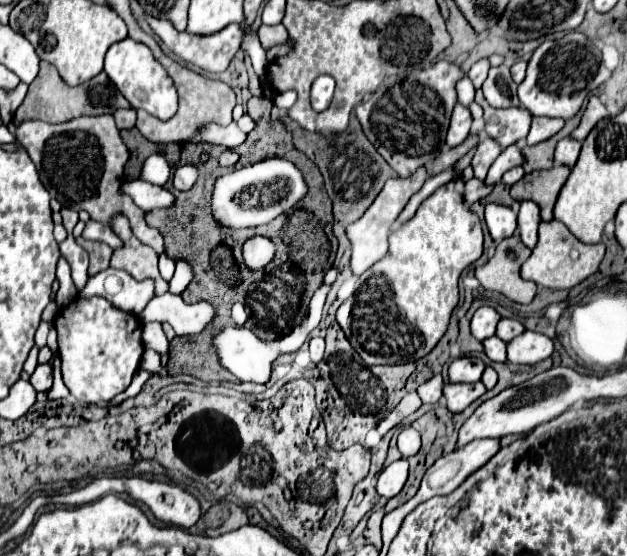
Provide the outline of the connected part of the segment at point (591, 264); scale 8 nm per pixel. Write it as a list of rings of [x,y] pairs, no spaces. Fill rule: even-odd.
[[[552,219],[548,223],[540,223],[538,229],[538,243],[532,249],[532,255],[524,261],[520,275],[522,279],[534,281],[536,285],[548,287],[548,289],[572,289],[574,285],[578,285],[580,281],[584,281],[586,277],[590,277],[592,273],[596,273],[600,261],[604,257],[604,243],[596,243],[596,245],[586,245],[582,241],[578,241],[564,223]],[[572,249],[578,251],[578,257],[572,259]]]

